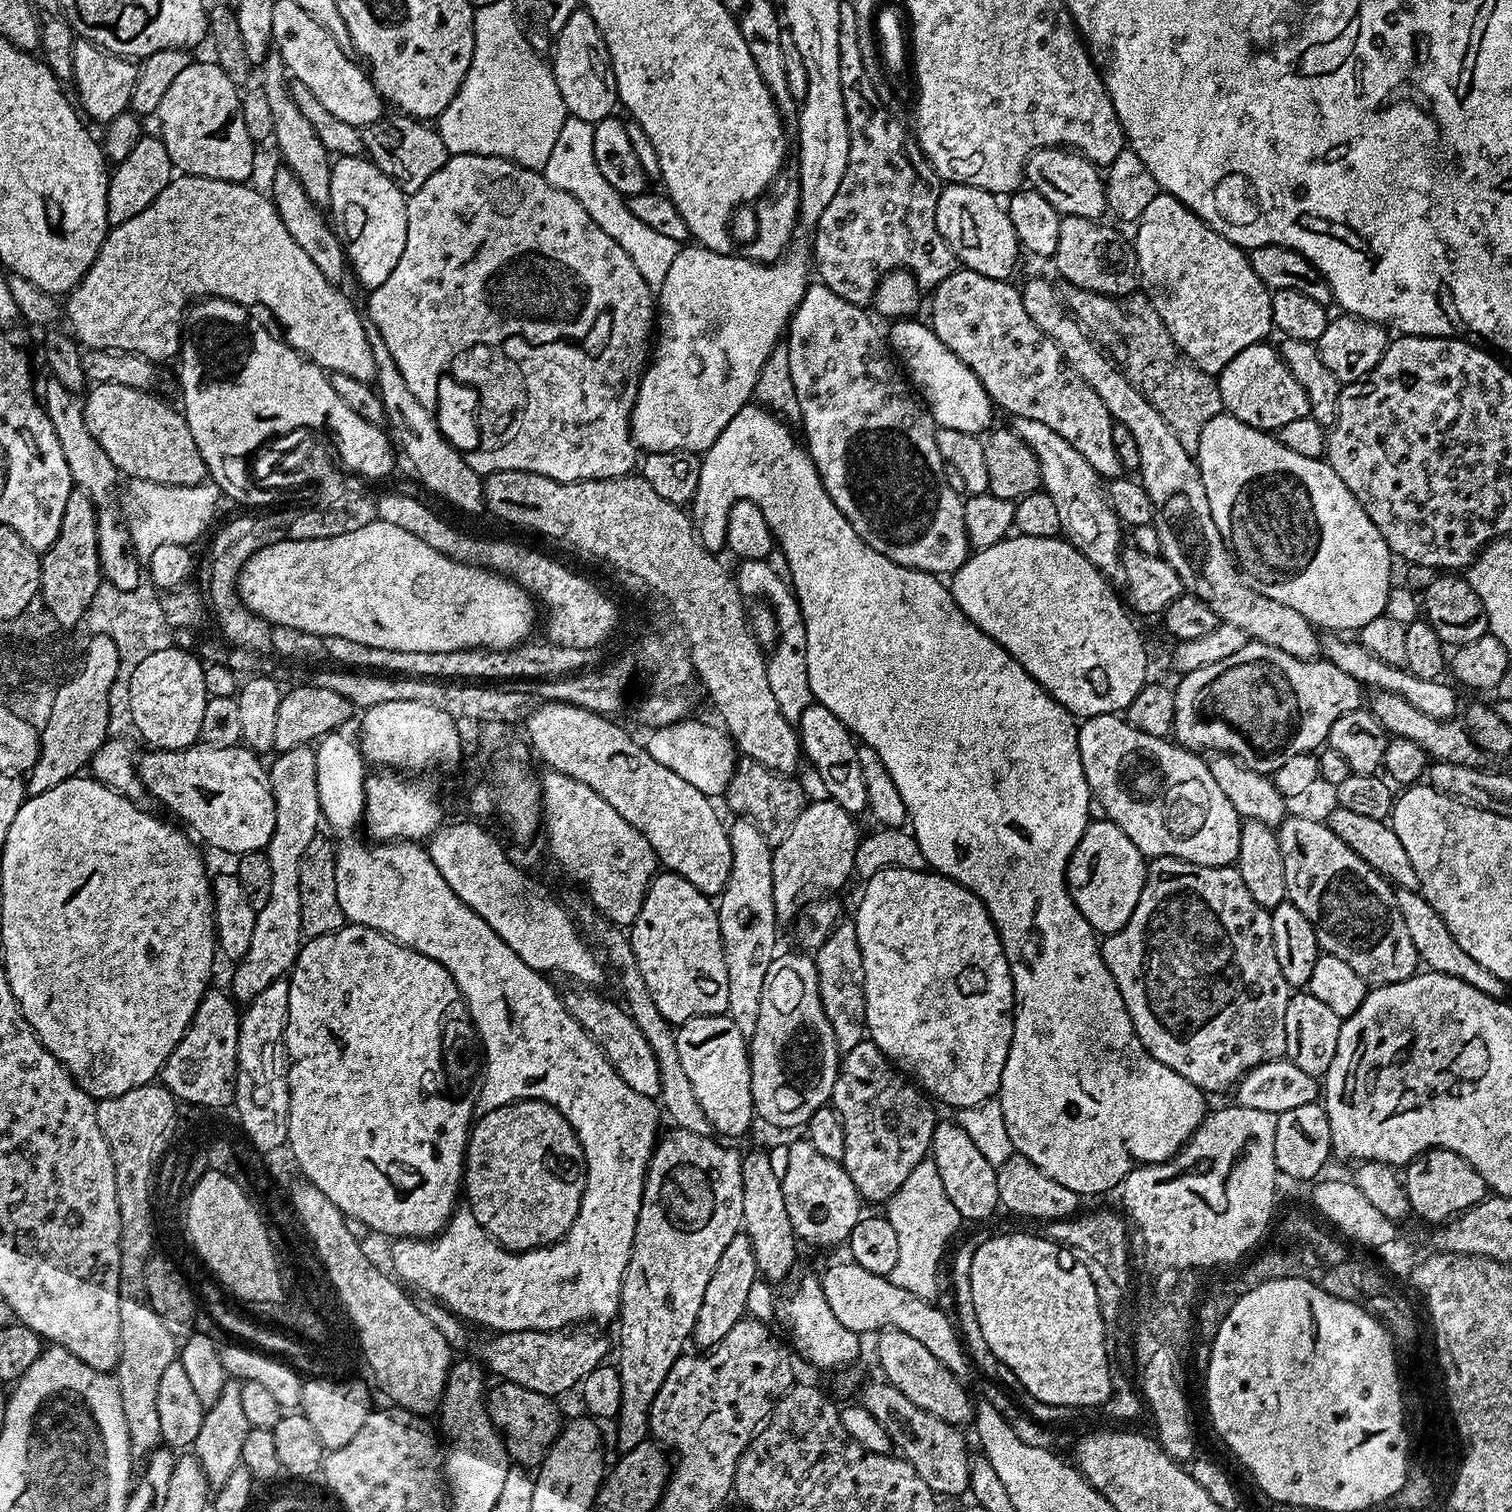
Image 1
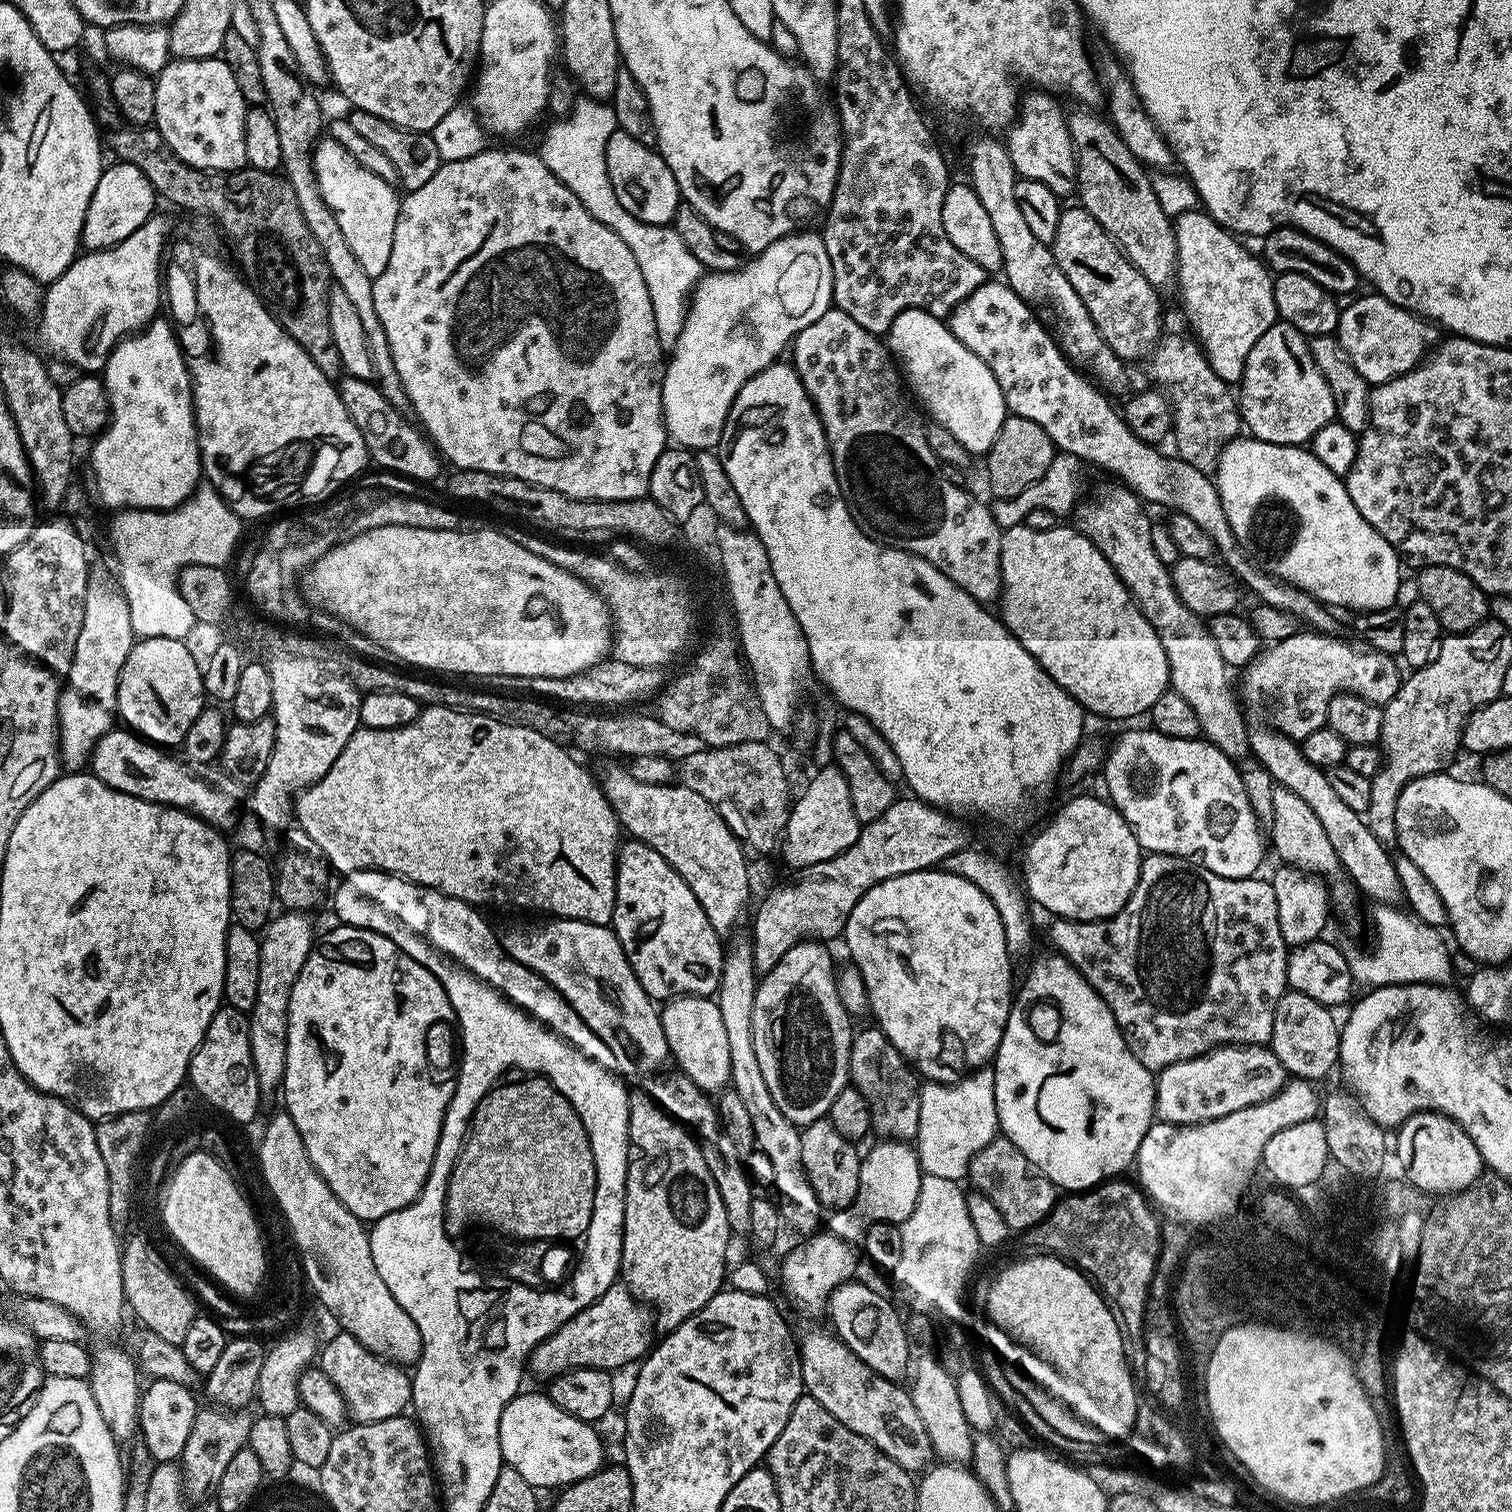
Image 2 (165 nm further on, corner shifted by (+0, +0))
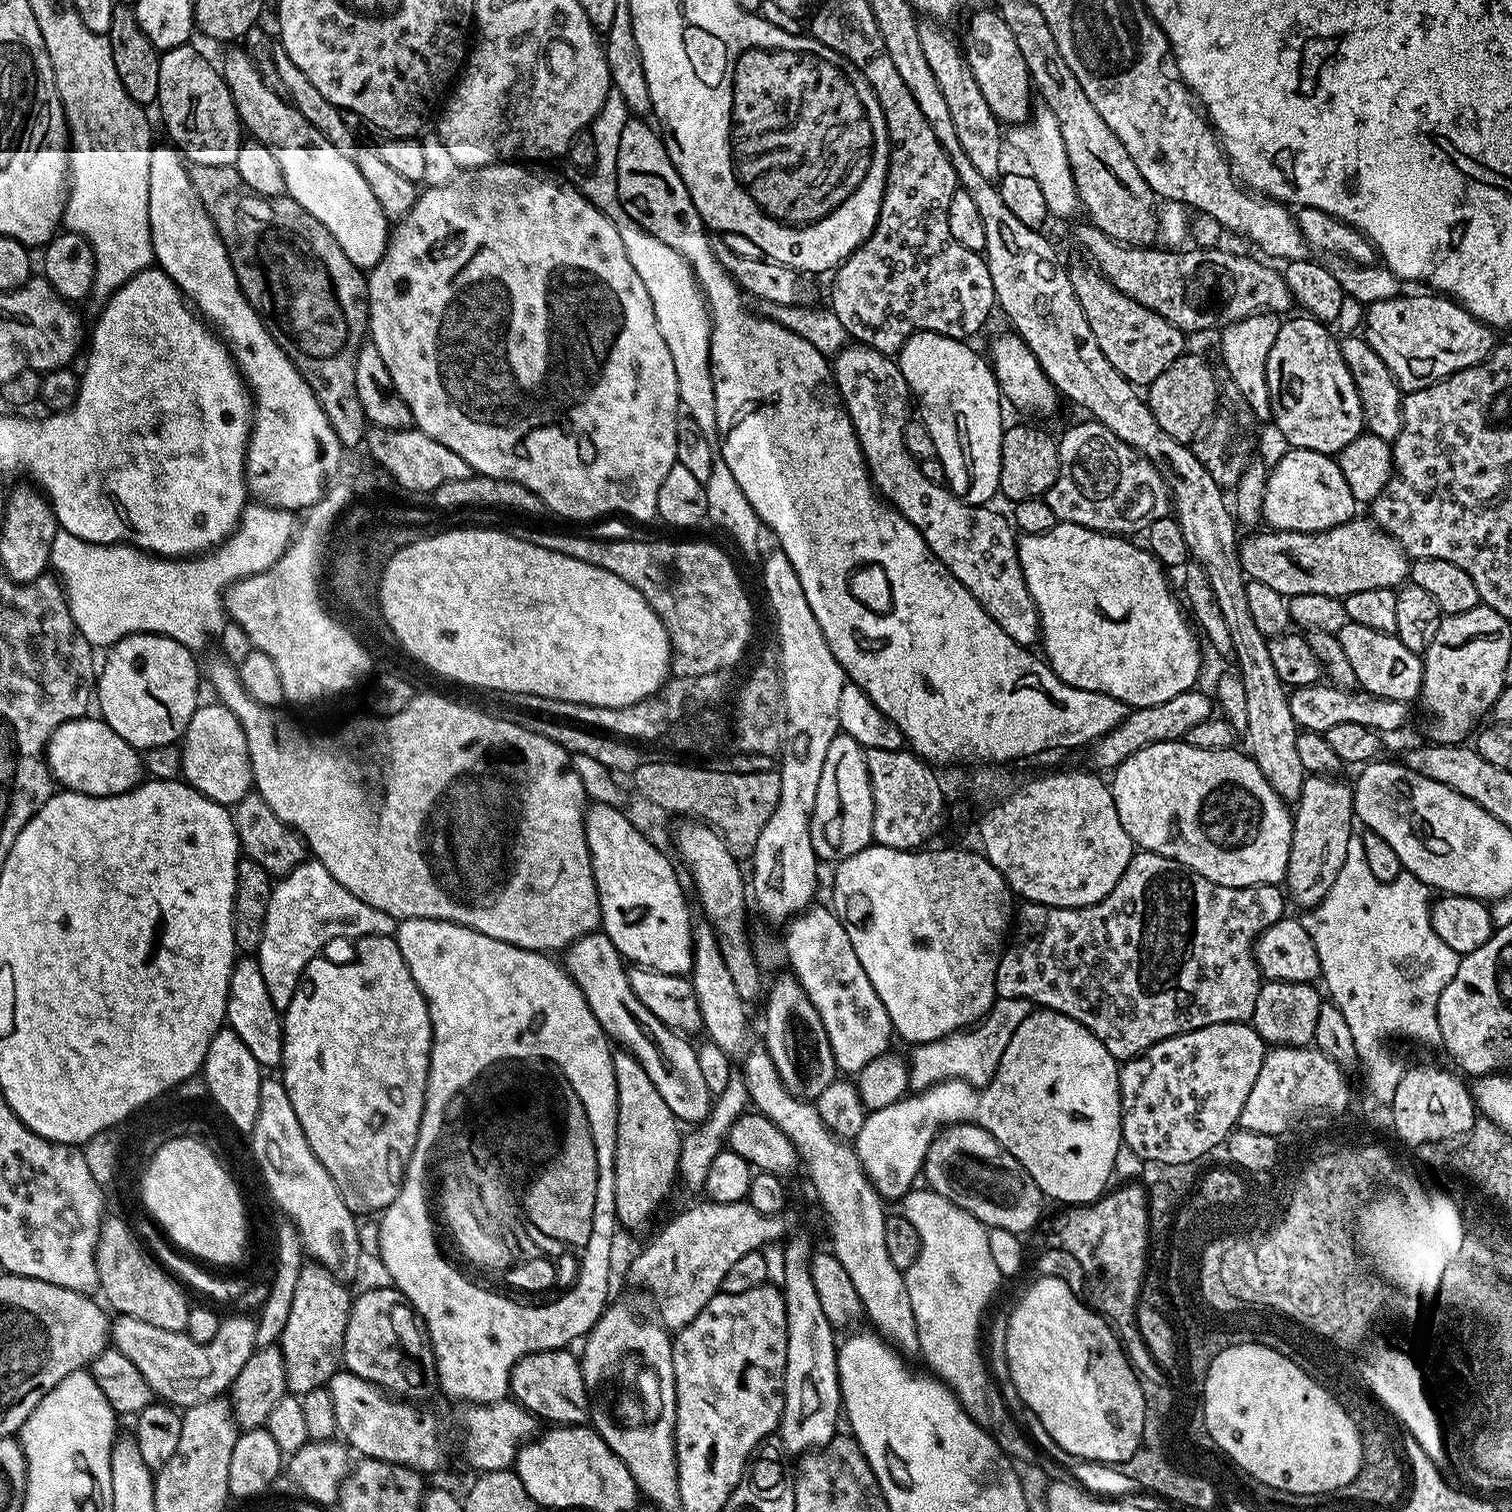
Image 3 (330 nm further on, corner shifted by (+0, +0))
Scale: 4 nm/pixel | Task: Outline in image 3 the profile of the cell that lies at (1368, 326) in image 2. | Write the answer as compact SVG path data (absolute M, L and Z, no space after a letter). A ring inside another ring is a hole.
M1401 294L1367 305L1362 335L1386 362L1405 393L1422 390L1450 374L1481 364L1494 347L1493 329L1476 320L1457 301L1443 294Z

